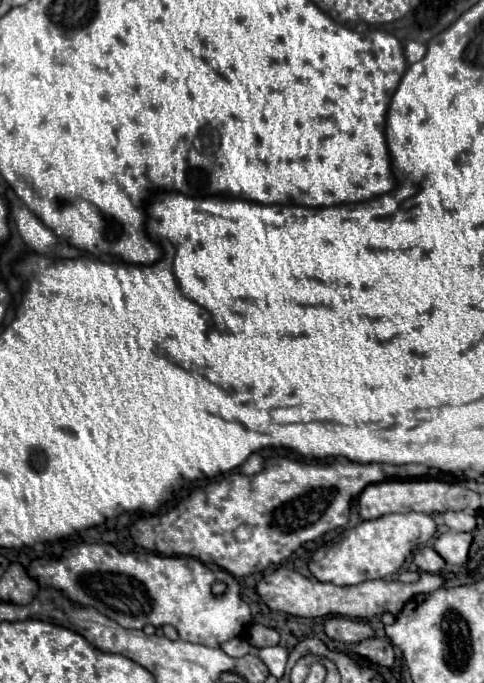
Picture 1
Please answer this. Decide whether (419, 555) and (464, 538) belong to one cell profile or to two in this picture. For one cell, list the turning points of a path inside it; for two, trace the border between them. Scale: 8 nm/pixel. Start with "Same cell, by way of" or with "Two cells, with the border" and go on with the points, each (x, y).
Two cells, with the border (431, 544), (434, 550), (447, 562), (448, 567)

